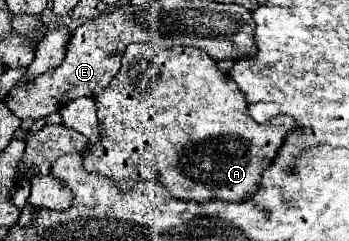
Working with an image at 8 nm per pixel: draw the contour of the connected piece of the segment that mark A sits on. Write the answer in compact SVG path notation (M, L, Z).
M135 42L129 44L123 52L123 60L121 60L121 68L117 72L117 86L107 86L105 92L101 92L95 98L97 104L97 118L99 118L99 144L93 146L85 156L85 168L87 170L95 170L101 176L113 180L121 190L129 190L133 188L135 182L141 180L157 180L161 182L167 192L177 198L177 200L195 200L199 204L209 202L209 200L225 200L225 202L241 202L241 200L251 200L253 192L257 192L259 188L259 180L261 174L265 172L265 168L269 168L269 164L273 164L277 152L281 150L281 144L285 144L285 140L289 138L289 132L297 132L297 122L291 116L275 116L273 120L265 122L265 124L257 124L255 120L251 120L251 116L245 112L245 104L243 104L243 94L239 92L237 84L223 74L215 60L205 54L205 50L201 48L193 48L193 46L171 46L171 48L155 48L149 42Z

